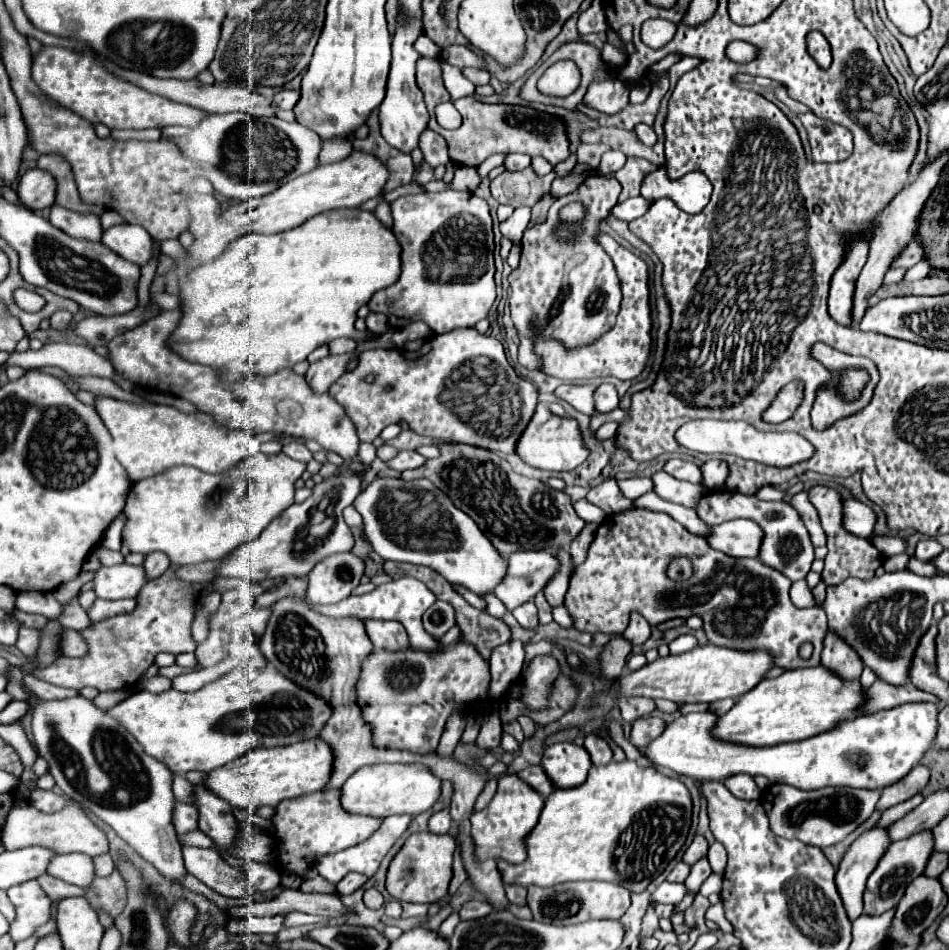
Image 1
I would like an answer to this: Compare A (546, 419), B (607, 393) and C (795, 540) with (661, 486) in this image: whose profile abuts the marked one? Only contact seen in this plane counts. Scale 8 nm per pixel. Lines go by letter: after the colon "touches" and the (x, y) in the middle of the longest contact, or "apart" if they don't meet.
A: apart
B: apart
C: touches (700, 498)

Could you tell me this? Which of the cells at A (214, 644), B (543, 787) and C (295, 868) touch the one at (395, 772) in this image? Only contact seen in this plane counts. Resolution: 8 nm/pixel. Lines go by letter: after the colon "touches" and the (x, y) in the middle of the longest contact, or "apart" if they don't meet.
A: apart
B: apart
C: touches (355, 813)

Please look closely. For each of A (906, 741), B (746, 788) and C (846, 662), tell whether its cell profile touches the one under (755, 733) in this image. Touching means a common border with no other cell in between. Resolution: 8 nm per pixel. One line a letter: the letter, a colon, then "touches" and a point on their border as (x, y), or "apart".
A: touches (779, 742)
B: apart
C: touches (838, 674)

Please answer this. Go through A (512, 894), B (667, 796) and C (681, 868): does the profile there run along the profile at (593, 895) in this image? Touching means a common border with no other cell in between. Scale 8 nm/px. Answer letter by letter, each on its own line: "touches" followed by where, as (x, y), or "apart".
A: touches (525, 896)
B: touches (582, 880)
C: apart

